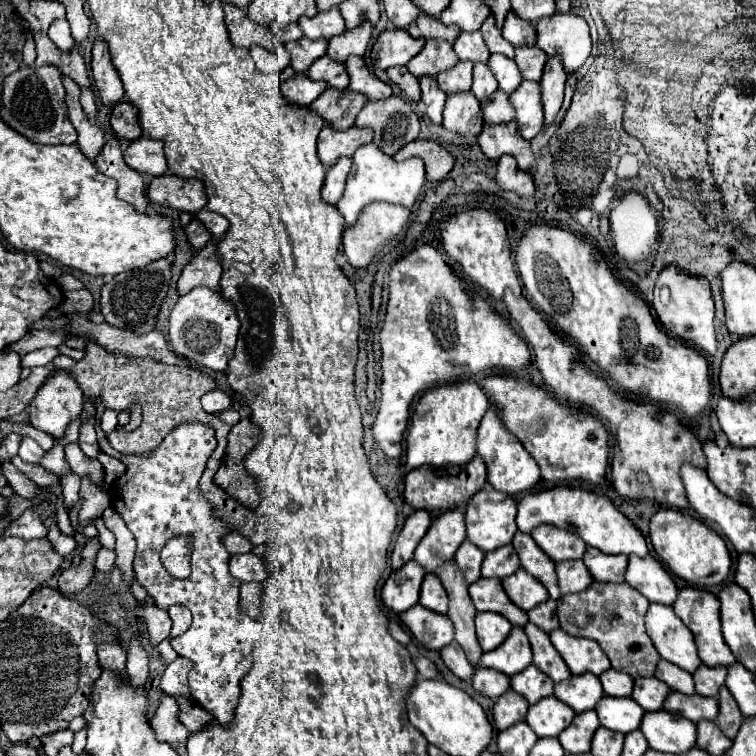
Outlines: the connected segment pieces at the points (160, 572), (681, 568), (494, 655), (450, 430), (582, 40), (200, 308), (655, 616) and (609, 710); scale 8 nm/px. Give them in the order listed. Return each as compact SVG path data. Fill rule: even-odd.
M200 422L180 424L150 456L124 456L122 462L126 472L112 484L110 498L112 508L124 518L138 544L134 558L138 584L148 590L148 596L158 608L168 608L170 604L184 604L190 608L194 618L192 626L184 634L170 638L170 644L178 656L194 662L188 676L192 698L216 720L228 724L238 704L240 680L252 668L252 644L262 636L262 624L244 616L238 608L240 582L230 576L230 554L220 544L222 536L228 534L230 528L210 514L210 504L206 504L198 490L198 480L214 448L216 438L210 426ZM184 534L194 539L192 574L178 580L164 570L160 550L168 538Z
M670 508L656 512L650 520L650 542L654 546L654 552L666 562L666 566L690 586L712 588L728 578L732 562L724 540L692 516L684 516L678 510Z
M512 628L508 640L504 640L500 648L482 654L480 658L482 668L492 668L504 672L506 676L514 676L526 670L530 664L532 664L532 650L522 628Z
M468 380L428 390L416 404L412 424L406 436L406 470L428 466L464 466L476 454L476 428L488 410L488 398L482 388Z
M556 14L548 20L540 20L536 26L538 48L546 52L548 58L562 58L566 72L576 72L582 68L592 52L592 40L588 34L588 24L584 18L574 14Z
M194 288L178 298L170 314L170 346L192 366L200 366L212 372L224 372L234 356L238 328L240 322L232 304L228 304L210 288Z
M650 604L646 612L646 632L664 660L690 674L694 674L702 664L692 632L684 626L684 622L674 614L672 608Z
M604 696L596 704L596 712L598 712L600 724L604 728L620 732L620 734L628 734L628 732L638 730L642 716L644 716L644 710L632 698L620 700L620 698L610 698L610 696Z

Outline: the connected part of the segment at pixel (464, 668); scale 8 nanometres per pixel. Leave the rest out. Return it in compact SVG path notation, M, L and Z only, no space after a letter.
M452 642L448 644L444 650L440 650L440 656L444 660L444 664L462 680L470 680L474 676L474 666L468 662L464 650L460 648L460 644Z

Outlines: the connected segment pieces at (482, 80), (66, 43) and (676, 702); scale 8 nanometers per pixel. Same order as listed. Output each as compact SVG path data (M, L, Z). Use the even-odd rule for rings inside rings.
M476 64L474 66L474 82L472 82L472 94L478 100L486 100L488 96L492 96L498 90L496 78L492 76L488 64Z
M64 19L54 20L48 28L48 38L62 50L62 52L70 52L74 48L74 38L70 34L70 25Z
M670 692L668 700L664 702L664 710L670 714L680 714L680 716L698 724L700 720L716 720L718 700L716 698L702 698L700 694L684 696L678 692Z

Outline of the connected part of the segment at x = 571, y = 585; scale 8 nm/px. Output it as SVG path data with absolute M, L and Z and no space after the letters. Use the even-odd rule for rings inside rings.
M566 560L564 564L556 564L556 574L562 596L582 592L592 584L592 576L582 560Z

